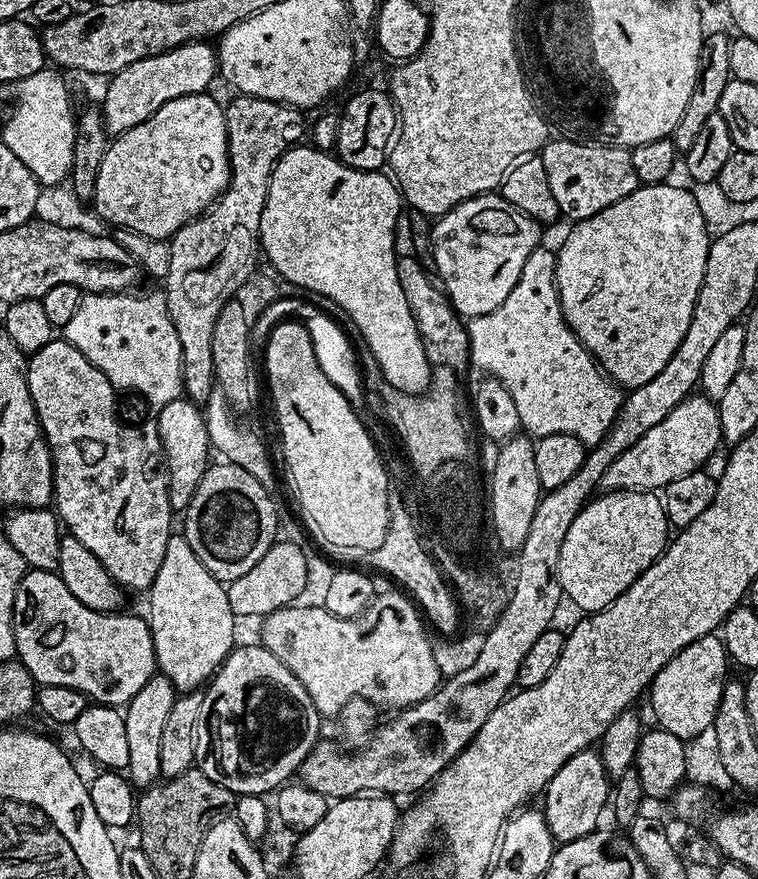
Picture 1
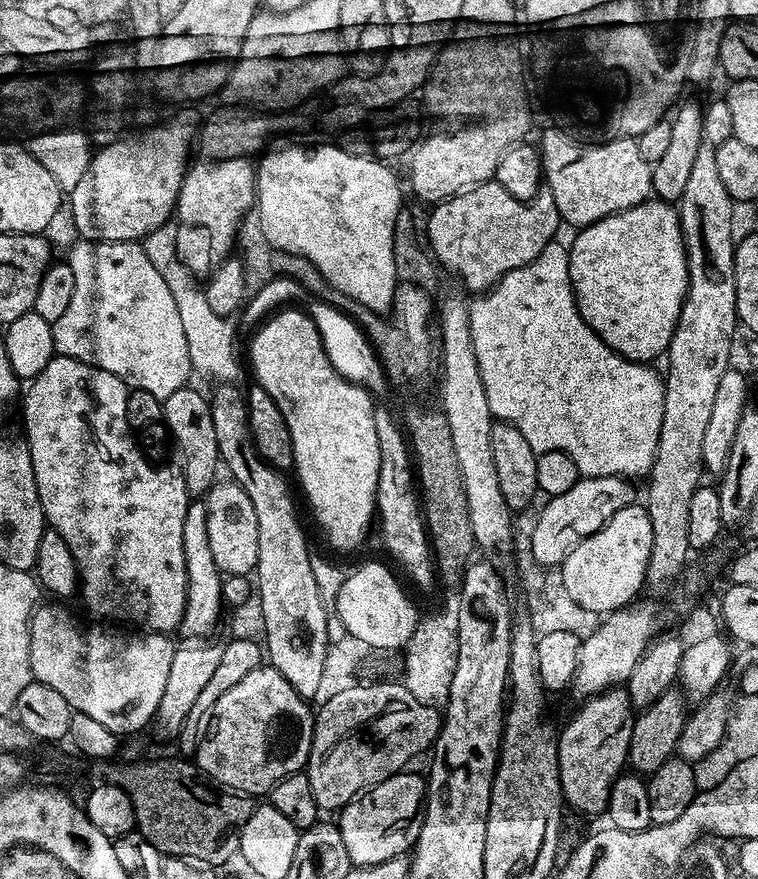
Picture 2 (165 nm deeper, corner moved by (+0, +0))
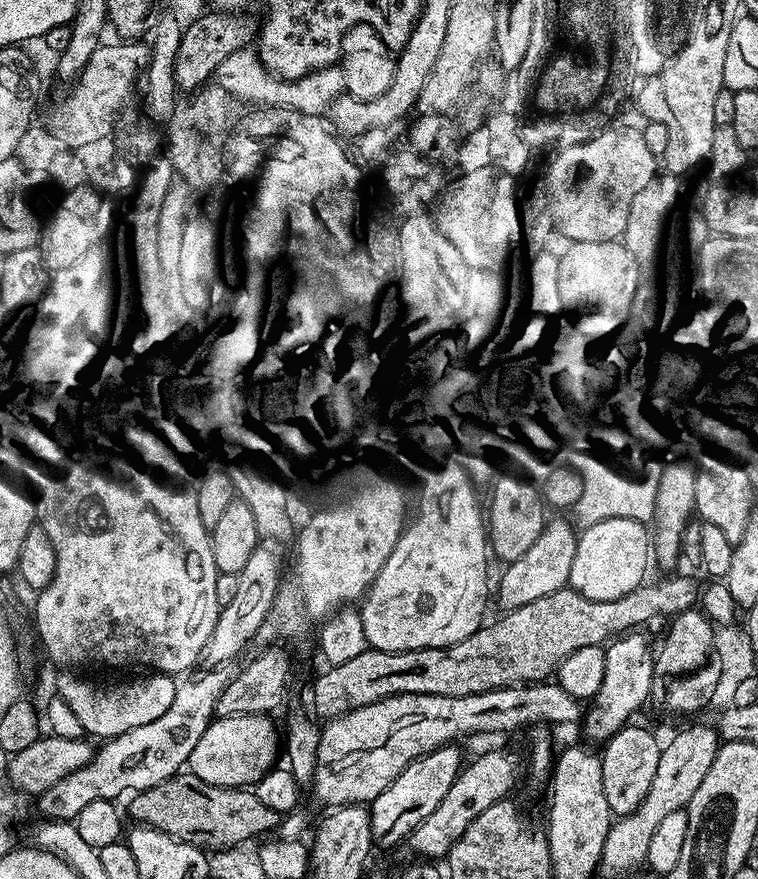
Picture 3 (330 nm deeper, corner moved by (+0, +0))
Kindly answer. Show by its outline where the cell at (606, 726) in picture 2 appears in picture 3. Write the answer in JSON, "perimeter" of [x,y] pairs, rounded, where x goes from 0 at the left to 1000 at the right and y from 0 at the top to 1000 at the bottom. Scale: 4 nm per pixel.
{"perimeter":[[[834,717],[817,726],[809,727],[797,737],[799,749],[799,767],[797,768],[792,787],[780,797],[781,807],[768,815],[768,829],[776,842],[801,844],[813,833],[830,823],[828,819],[844,804],[856,800],[860,791],[860,757],[863,754],[863,737],[855,734],[855,728],[844,717]]]}

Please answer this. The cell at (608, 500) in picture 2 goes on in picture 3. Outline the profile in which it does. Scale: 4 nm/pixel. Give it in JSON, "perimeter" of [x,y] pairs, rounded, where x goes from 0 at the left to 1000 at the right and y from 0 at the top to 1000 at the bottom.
{"perimeter":[[[724,595],[718,606],[694,626],[694,630],[669,643],[665,656],[660,660],[660,687],[666,697],[678,695],[704,681],[718,680],[751,668],[752,644],[757,644],[757,628],[763,613],[761,602],[755,602],[749,596]]]}

